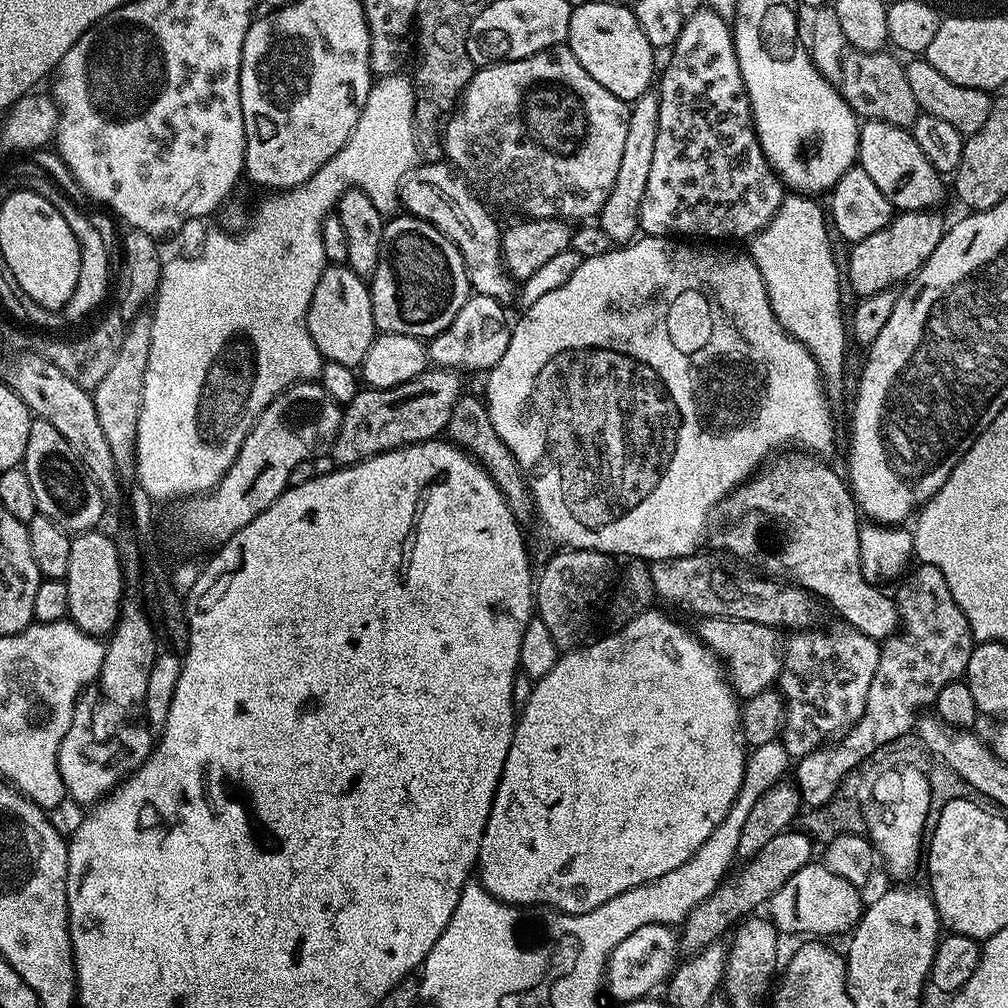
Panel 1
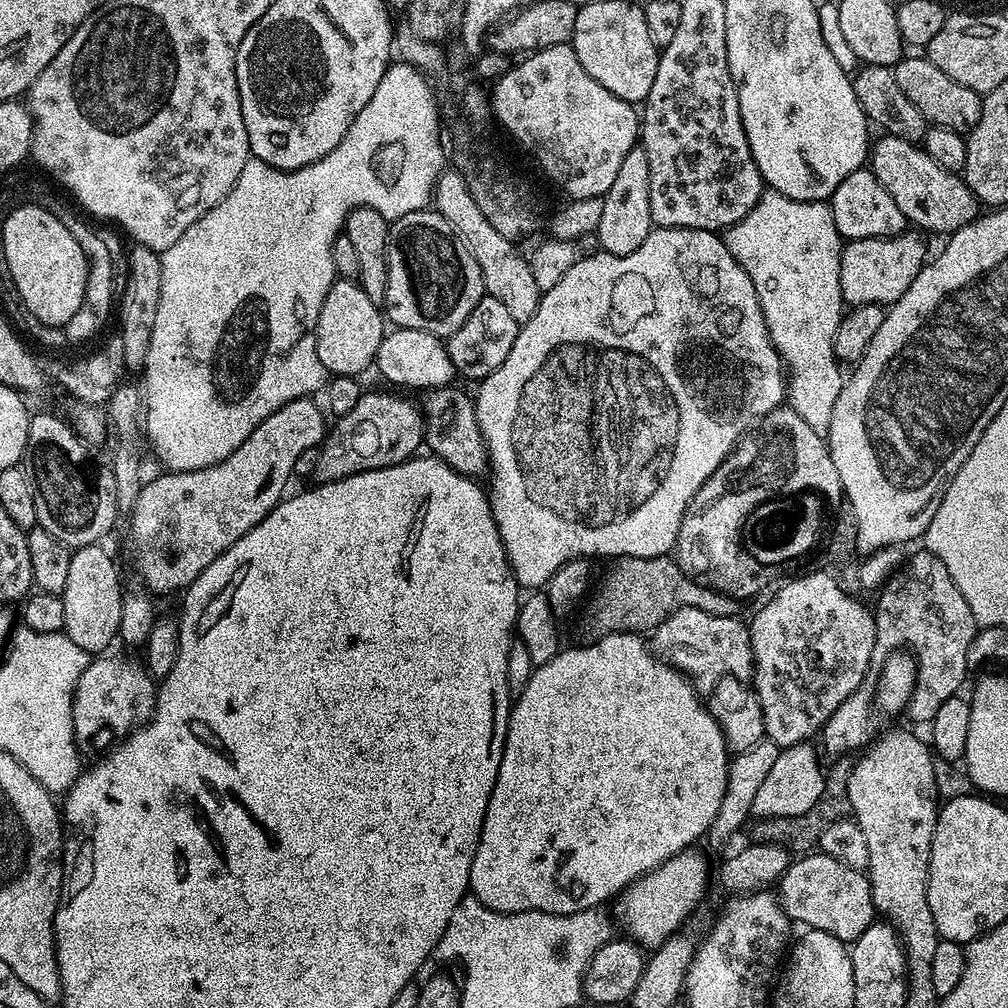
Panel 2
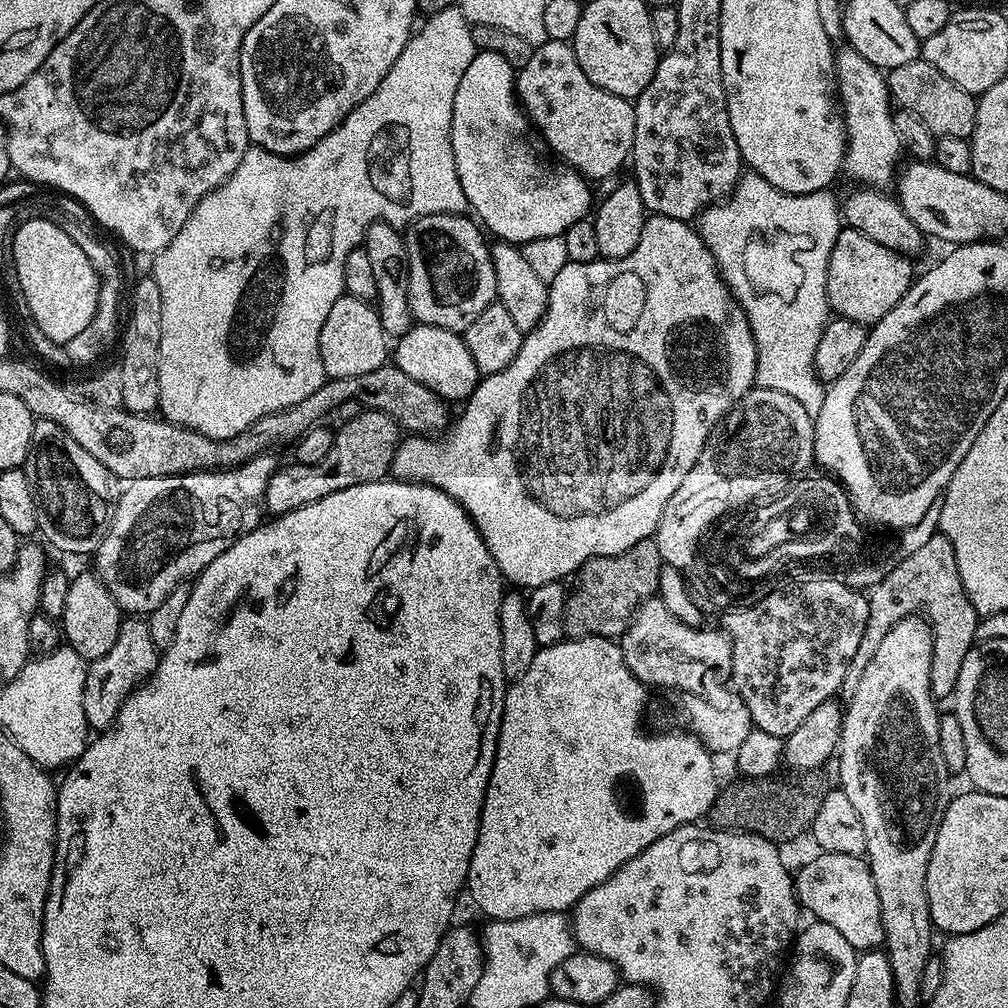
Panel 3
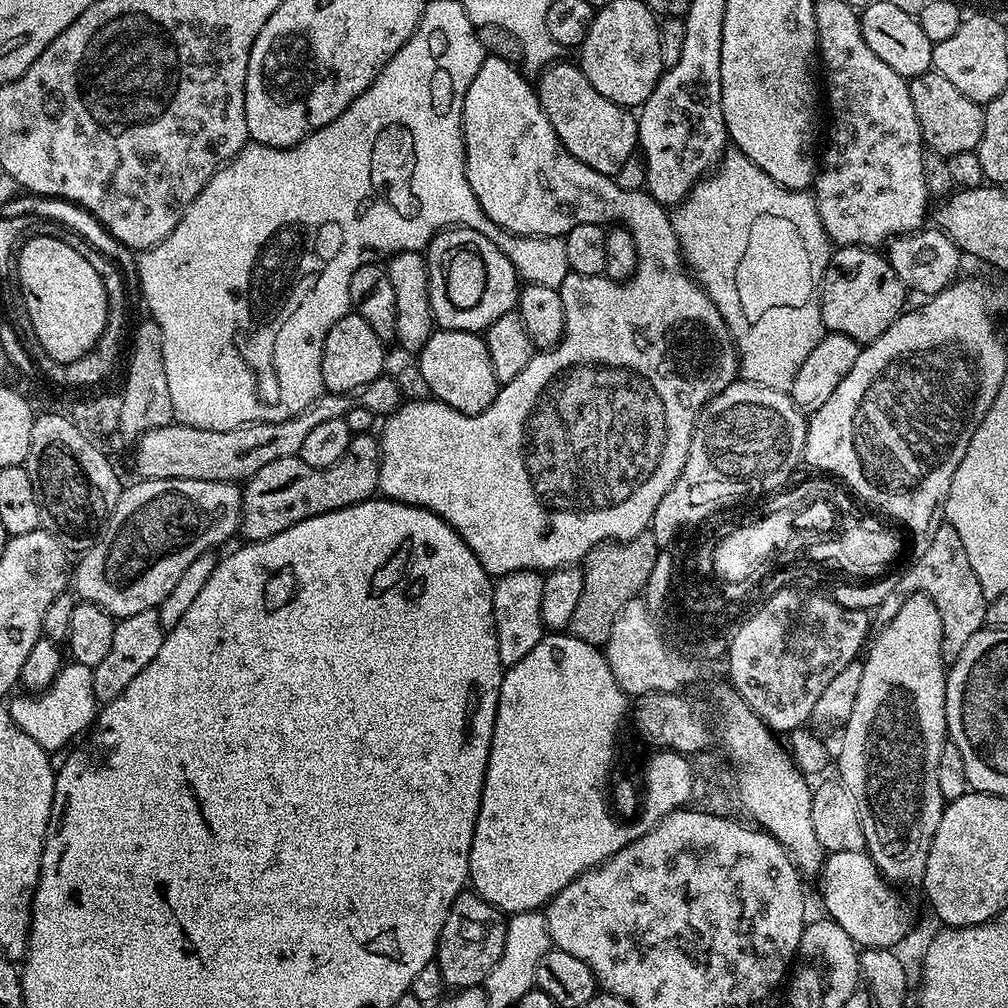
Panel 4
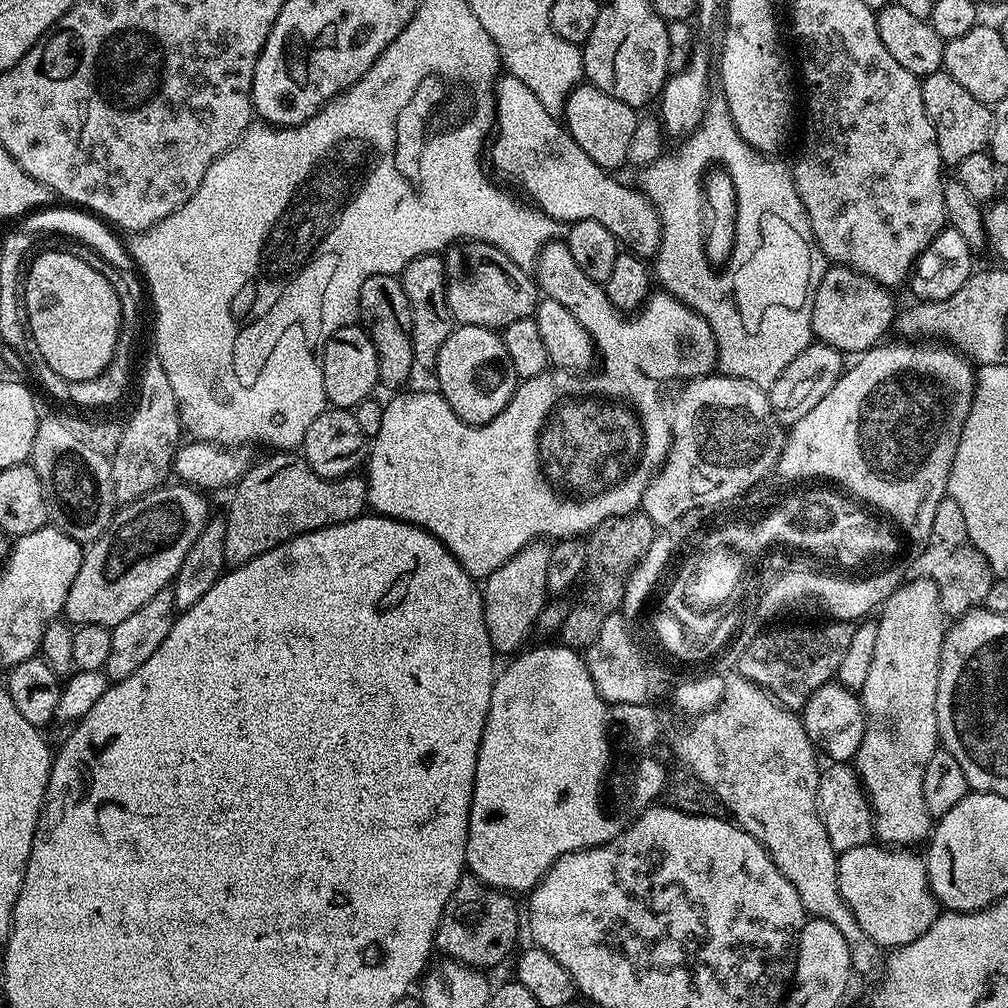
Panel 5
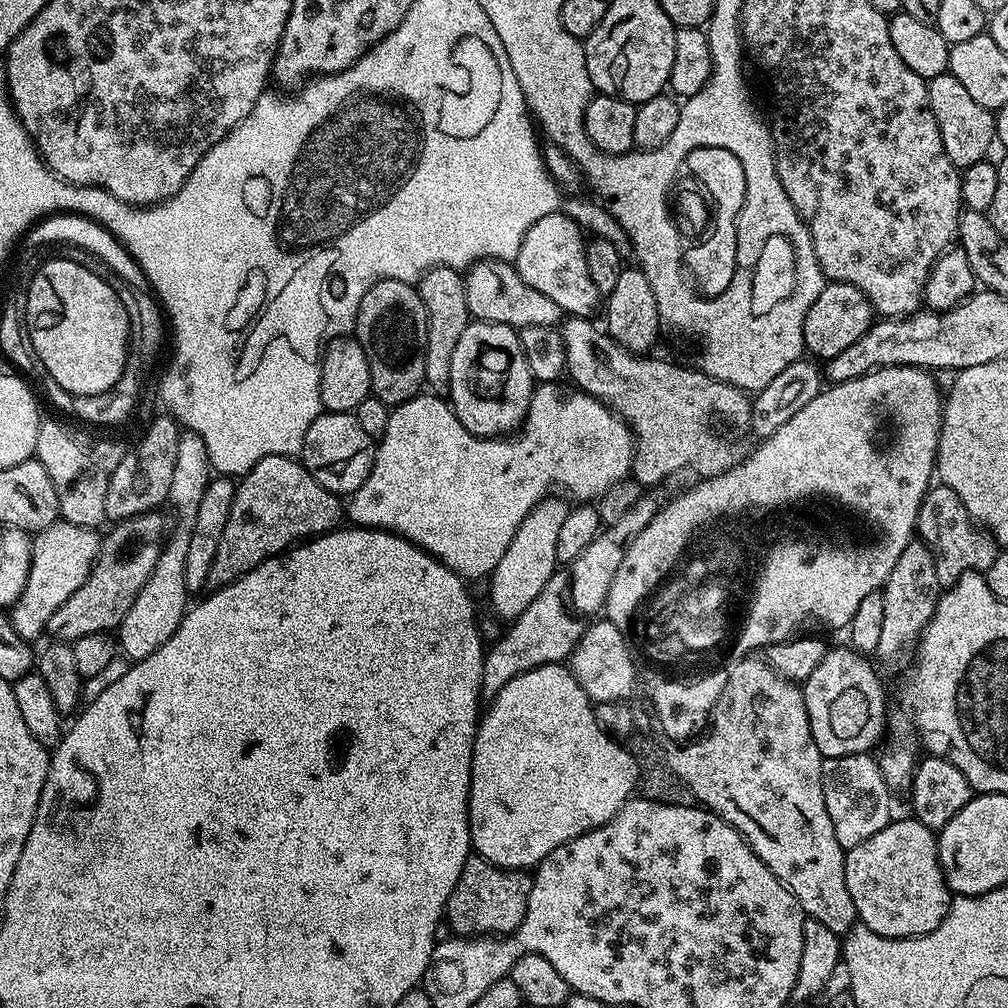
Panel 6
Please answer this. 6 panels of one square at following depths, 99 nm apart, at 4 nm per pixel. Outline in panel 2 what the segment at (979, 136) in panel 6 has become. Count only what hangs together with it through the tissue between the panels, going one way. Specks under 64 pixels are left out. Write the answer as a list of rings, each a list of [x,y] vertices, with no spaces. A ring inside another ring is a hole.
[[[920,54],[905,55],[892,68],[894,78],[898,78],[898,86],[902,94],[922,110],[922,114],[932,126],[946,126],[946,130],[963,132],[965,134],[978,126],[978,118],[982,118],[981,93],[970,90],[970,86],[962,86],[962,82],[954,82],[950,74],[942,74],[934,62]]]

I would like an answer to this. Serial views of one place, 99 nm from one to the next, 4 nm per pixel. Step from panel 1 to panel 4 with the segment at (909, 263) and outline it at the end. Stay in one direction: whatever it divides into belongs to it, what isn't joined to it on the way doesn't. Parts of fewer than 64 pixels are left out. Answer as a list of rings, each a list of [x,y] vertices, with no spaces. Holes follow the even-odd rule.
[[[859,244],[837,247],[829,255],[824,279],[818,291],[825,329],[828,332],[846,334],[861,346],[880,337],[906,308],[905,286],[898,274],[894,274],[894,266],[890,266],[887,255],[862,248]]]

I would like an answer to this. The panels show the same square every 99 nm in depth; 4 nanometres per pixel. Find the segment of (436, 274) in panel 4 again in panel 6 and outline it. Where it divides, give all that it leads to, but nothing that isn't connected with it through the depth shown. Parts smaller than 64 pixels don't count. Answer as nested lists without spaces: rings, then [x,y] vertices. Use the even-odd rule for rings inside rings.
[[[477,260],[463,273],[466,286],[466,306],[472,320],[498,322],[517,330],[526,326],[557,327],[561,323],[561,302],[546,298],[534,286],[526,286],[518,274],[515,263],[507,260]]]

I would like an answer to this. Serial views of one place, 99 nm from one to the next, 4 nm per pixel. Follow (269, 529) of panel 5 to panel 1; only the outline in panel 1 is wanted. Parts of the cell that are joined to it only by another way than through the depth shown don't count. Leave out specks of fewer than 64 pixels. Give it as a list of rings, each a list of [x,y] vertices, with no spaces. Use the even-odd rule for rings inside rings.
[[[433,367],[431,370],[425,370],[422,374],[418,374],[415,380],[393,388],[365,387],[343,409],[340,417],[340,429],[330,445],[333,460],[331,463],[336,466],[357,464],[368,460],[371,456],[377,456],[395,448],[405,448],[407,444],[437,439],[447,429],[450,414],[462,395],[460,380],[456,376],[459,375],[455,371]]]

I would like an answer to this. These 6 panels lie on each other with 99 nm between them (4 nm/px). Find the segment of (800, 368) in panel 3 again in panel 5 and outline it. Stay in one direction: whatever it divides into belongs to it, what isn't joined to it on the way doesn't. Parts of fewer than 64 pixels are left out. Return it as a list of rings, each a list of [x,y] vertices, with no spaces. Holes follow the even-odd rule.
[[[712,98],[708,101],[708,106],[704,110],[704,117],[698,127],[696,127],[689,136],[683,137],[680,149],[673,156],[664,154],[660,159],[653,162],[648,168],[643,169],[639,173],[640,184],[639,191],[648,197],[650,203],[656,208],[656,213],[660,216],[660,248],[654,257],[654,280],[663,291],[668,292],[674,298],[678,298],[686,306],[690,306],[698,314],[702,314],[702,318],[706,318],[706,322],[710,322],[710,330],[714,330],[714,338],[716,339],[716,362],[719,371],[725,376],[737,376],[751,384],[757,384],[758,387],[765,390],[771,389],[774,382],[778,382],[778,378],[782,374],[782,370],[786,370],[786,366],[790,366],[790,362],[794,362],[794,358],[798,358],[798,354],[802,354],[802,350],[806,350],[808,345],[813,343],[812,334],[812,311],[814,310],[814,294],[818,290],[818,282],[822,282],[826,261],[822,250],[816,244],[816,239],[812,233],[810,226],[810,218],[806,214],[806,210],[802,206],[802,198],[798,198],[798,190],[792,181],[792,169],[786,163],[780,160],[772,160],[771,155],[754,150],[754,146],[750,146],[746,142],[746,138],[742,138],[742,134],[738,134],[738,130],[734,126],[734,122],[730,118],[730,110],[726,106],[723,98]],[[710,166],[719,166],[728,172],[733,180],[734,190],[737,191],[737,218],[736,218],[736,241],[734,242],[732,256],[729,257],[726,267],[721,276],[712,276],[709,280],[700,280],[696,284],[696,250],[698,254],[698,240],[696,244],[696,196],[692,192],[684,192],[684,188],[697,187],[696,172],[700,174],[707,173]]]

